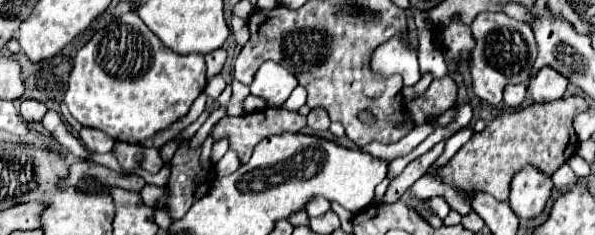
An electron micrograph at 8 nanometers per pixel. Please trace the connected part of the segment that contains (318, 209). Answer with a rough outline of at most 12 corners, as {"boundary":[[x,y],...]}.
{"boundary":[[320,196],[306,204],[308,216],[330,212],[330,202]]}

